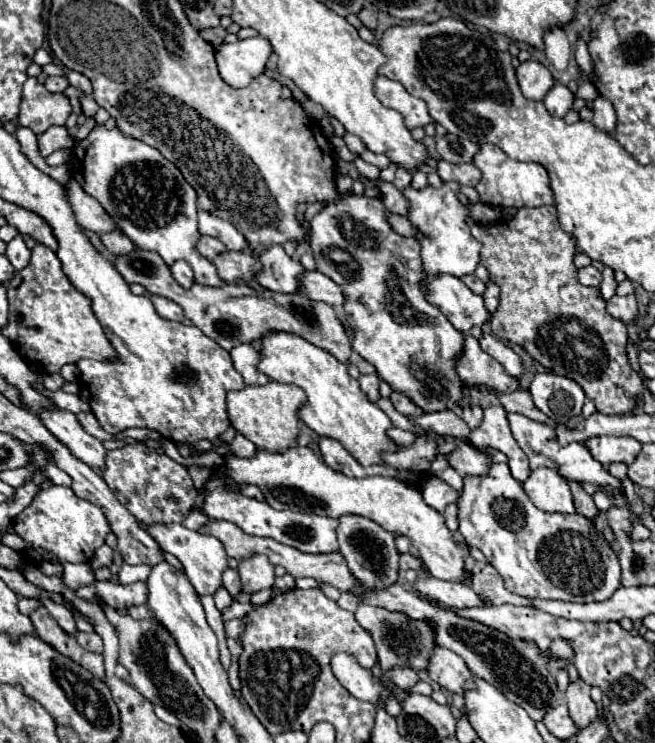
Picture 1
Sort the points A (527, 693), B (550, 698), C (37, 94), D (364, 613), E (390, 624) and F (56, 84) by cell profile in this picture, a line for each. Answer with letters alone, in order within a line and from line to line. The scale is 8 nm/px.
A B
C
D E
F

